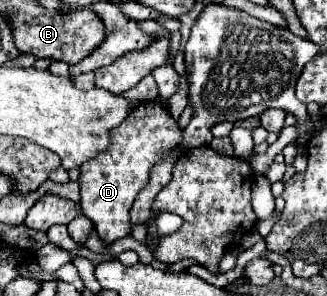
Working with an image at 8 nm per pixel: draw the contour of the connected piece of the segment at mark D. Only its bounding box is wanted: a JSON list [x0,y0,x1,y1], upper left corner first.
[79,101,183,243]

